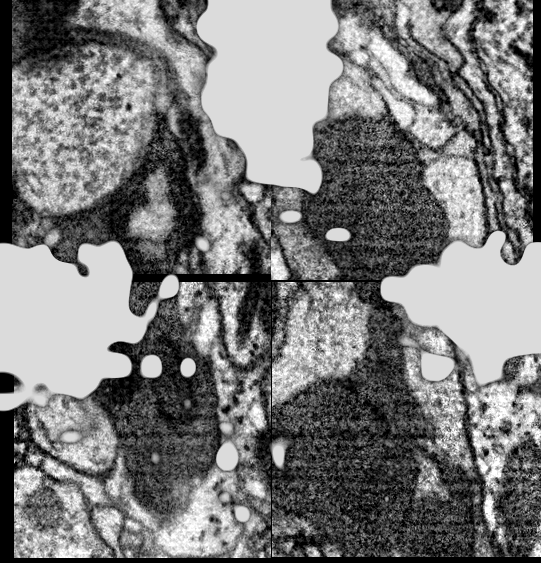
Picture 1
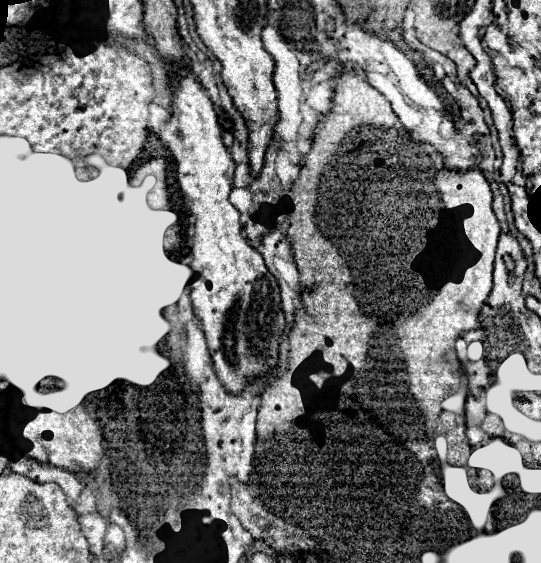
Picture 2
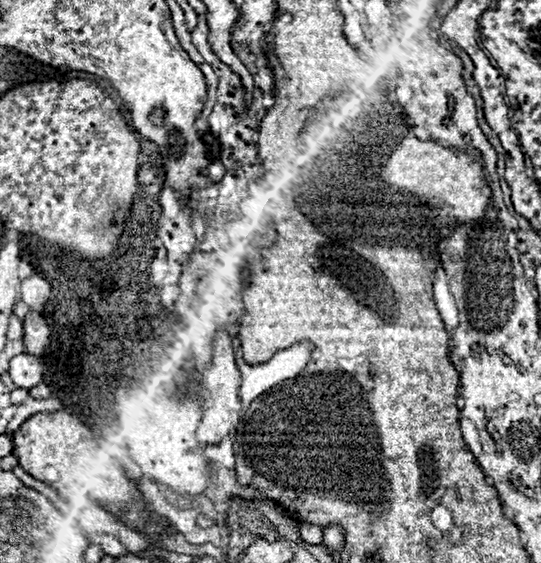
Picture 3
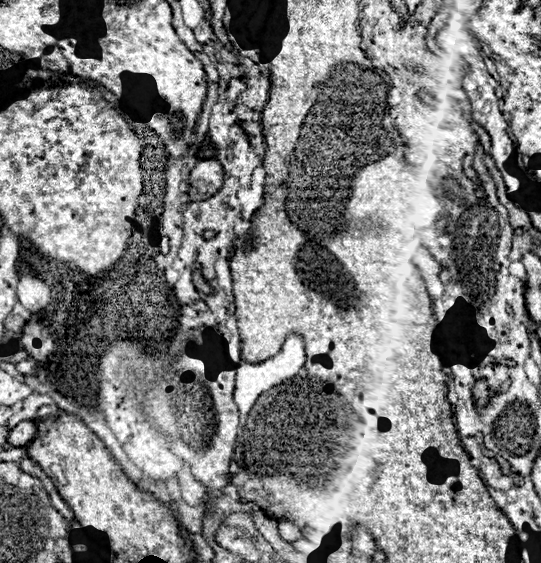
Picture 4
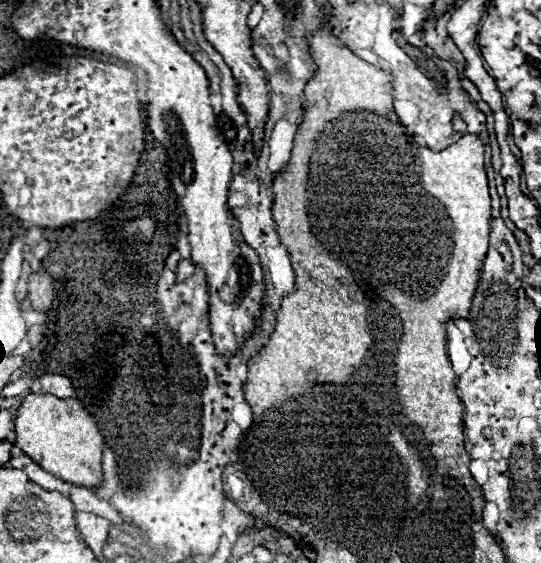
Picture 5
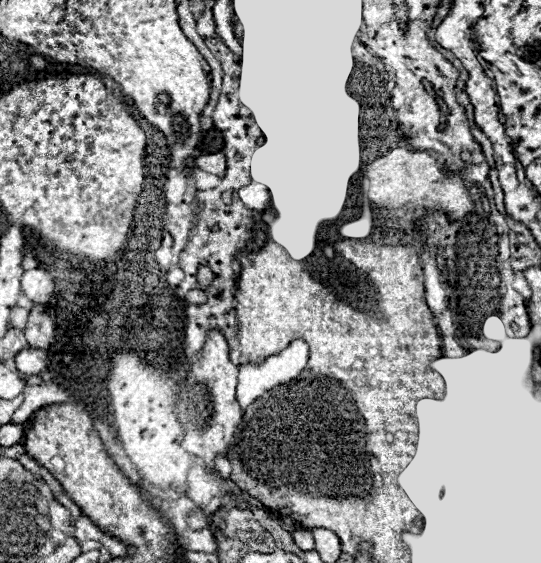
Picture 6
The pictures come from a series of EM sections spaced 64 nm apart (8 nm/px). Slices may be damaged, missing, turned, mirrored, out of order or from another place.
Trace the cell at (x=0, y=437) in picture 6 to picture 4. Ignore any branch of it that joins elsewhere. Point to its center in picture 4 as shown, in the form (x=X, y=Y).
(x=23, y=433)

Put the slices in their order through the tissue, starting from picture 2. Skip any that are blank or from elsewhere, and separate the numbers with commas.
2, 1, 5, 3, 6, 4

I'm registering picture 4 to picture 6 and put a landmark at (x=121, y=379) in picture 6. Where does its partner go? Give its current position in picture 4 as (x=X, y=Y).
(x=119, y=386)

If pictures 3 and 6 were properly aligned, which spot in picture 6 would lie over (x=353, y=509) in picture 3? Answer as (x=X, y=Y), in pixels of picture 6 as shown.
(x=347, y=517)

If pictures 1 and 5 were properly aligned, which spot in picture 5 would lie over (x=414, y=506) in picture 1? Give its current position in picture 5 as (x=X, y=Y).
(x=413, y=513)

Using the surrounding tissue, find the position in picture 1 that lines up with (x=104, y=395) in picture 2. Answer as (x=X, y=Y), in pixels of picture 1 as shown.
(x=118, y=390)

